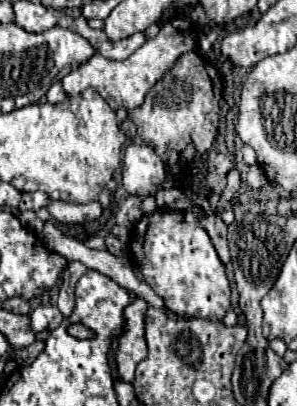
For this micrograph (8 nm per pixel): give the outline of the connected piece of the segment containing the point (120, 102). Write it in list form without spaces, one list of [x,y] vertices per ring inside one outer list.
[[[179,17],[179,19],[173,19],[167,25],[163,25],[159,35],[155,39],[147,39],[147,43],[143,47],[139,47],[129,59],[111,61],[111,59],[105,59],[103,55],[95,53],[87,63],[83,63],[81,67],[77,67],[69,75],[65,75],[61,85],[63,85],[67,95],[79,95],[91,87],[115,111],[121,107],[131,111],[143,103],[143,97],[147,95],[147,91],[165,75],[167,69],[173,67],[177,57],[187,53],[187,51],[193,51],[195,45],[197,45],[197,35],[195,35],[191,21],[187,17]]]

